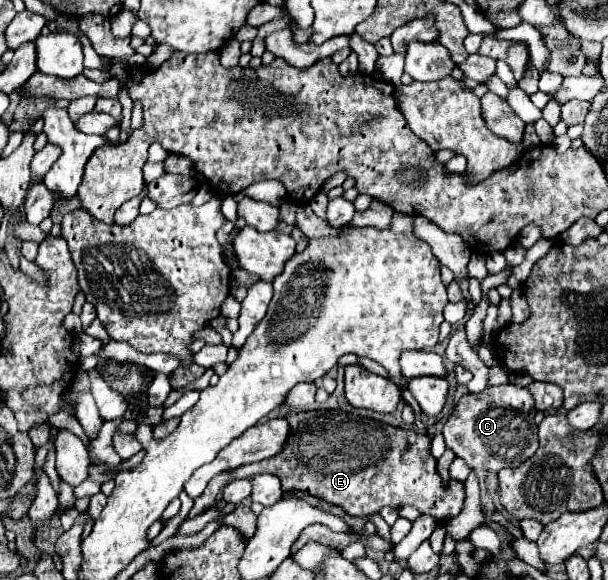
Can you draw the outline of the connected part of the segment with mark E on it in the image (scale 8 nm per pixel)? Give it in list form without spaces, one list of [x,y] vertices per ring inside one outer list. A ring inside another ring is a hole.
[[[341,409],[291,411],[285,419],[289,423],[285,447],[265,461],[243,465],[213,477],[207,489],[195,499],[189,519],[215,507],[217,495],[229,481],[259,473],[277,475],[283,491],[287,493],[301,491],[313,495],[341,507],[353,517],[365,517],[385,505],[395,509],[413,505],[441,525],[445,519],[461,513],[465,503],[465,487],[457,479],[449,479],[447,485],[443,483],[437,471],[437,459],[429,451],[429,435],[419,435],[411,427],[393,427]]]

